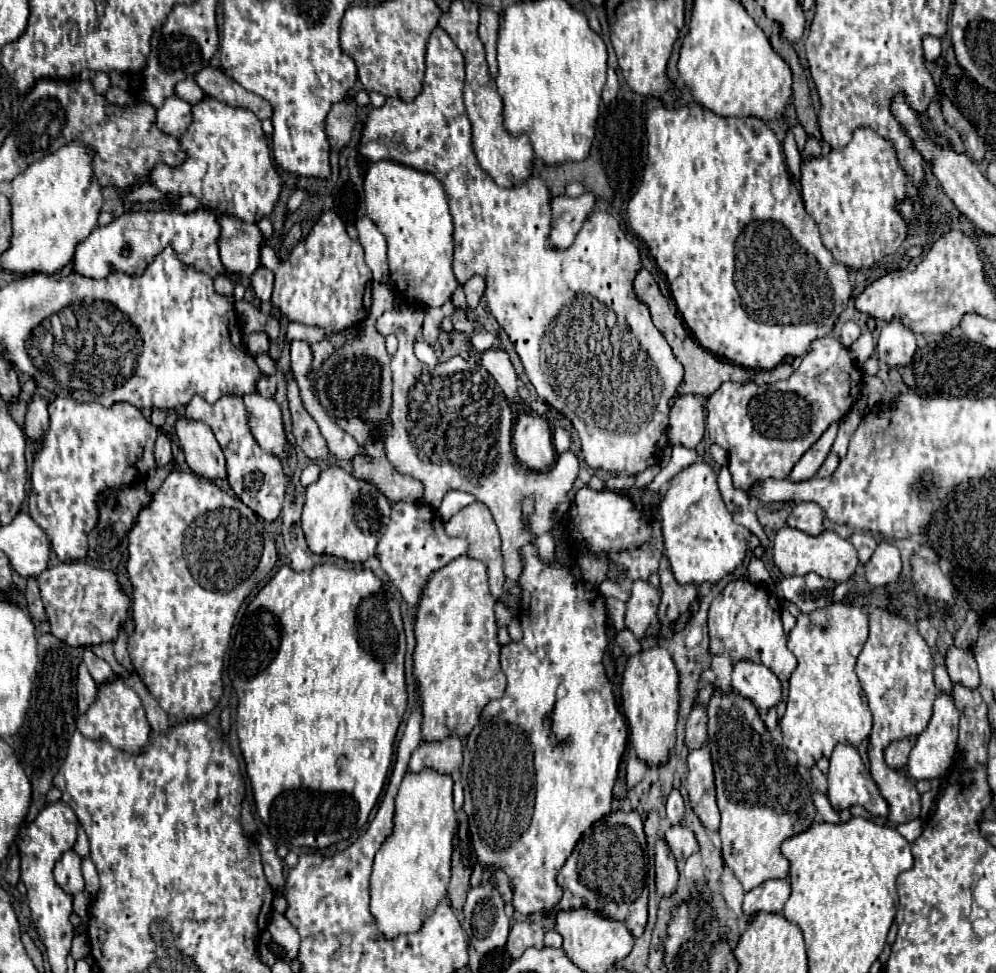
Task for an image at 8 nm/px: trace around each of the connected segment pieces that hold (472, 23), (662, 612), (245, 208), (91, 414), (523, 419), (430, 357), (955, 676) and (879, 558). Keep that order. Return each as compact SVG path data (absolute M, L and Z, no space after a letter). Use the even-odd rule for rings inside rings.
M454 1L450 5L450 11L444 13L440 17L440 27L452 37L452 41L456 43L456 47L462 51L464 59L466 59L466 81L464 81L464 103L466 103L466 111L472 123L472 133L474 133L474 151L476 157L482 165L482 169L486 173L492 175L492 179L500 185L500 187L516 187L522 185L534 171L534 151L530 145L528 135L520 135L520 137L512 137L506 129L504 129L504 119L502 119L502 99L496 91L496 83L490 79L488 73L488 63L484 57L484 45L478 39L478 7L470 1Z
M664 555L660 561L660 591L662 601L658 607L658 617L662 625L674 623L682 613L688 611L690 603L696 599L696 585L678 585L672 571L668 557Z
M204 97L192 107L192 123L180 137L180 147L186 153L180 165L154 165L152 173L148 173L150 185L158 191L174 195L190 193L202 207L216 209L220 215L232 215L246 223L257 224L274 211L284 181L270 155L270 139L252 111Z
M56 397L50 403L50 429L44 437L42 449L34 457L34 467L30 475L30 517L46 531L52 549L56 551L60 561L76 561L86 557L86 535L98 523L96 497L102 489L134 485L142 481L150 469L156 467L152 453L156 437L158 427L154 427L142 415L142 411L130 403L116 403L108 409L100 403L76 403L72 397Z
M526 411L520 413L514 425L512 443L518 461L528 469L544 471L556 459L556 451L552 445L552 431L548 423L536 413Z
M424 344L424 346L415 346L414 352L416 357L424 364L427 364L429 368L433 368L438 363L438 358L434 352L434 350Z
M950 645L946 651L946 669L954 683L962 683L964 687L970 687L970 689L976 689L980 683L978 667L972 651Z
M882 541L870 557L870 561L866 563L866 579L872 585L888 585L900 579L900 571L900 551L892 543Z

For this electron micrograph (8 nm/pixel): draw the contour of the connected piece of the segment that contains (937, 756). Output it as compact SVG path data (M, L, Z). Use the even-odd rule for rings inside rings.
M938 693L936 701L934 701L934 713L932 719L928 723L928 727L918 735L916 745L910 751L910 759L908 759L908 775L912 779L936 779L936 777L944 777L954 761L954 753L956 753L956 741L958 741L958 709L952 701L950 695Z

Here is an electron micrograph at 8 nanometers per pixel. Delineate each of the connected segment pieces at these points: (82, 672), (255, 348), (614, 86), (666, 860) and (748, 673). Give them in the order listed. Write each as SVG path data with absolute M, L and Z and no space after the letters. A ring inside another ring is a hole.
M80 663L80 669L78 669L78 711L80 713L88 711L88 707L96 699L96 693L98 693L98 685L90 677L86 665Z
M250 333L244 337L244 345L248 349L250 355L258 355L258 353L266 353L268 351L268 335L266 333Z
M610 67L610 69L608 69L608 81L606 81L604 93L602 93L604 103L608 105L608 103L616 97L616 93L618 93L618 77L616 77L616 71Z
M664 839L656 841L656 891L660 897L674 895L678 885L676 859Z
M754 661L734 663L732 689L744 697L750 697L760 713L778 705L782 699L782 685L778 677L766 665Z

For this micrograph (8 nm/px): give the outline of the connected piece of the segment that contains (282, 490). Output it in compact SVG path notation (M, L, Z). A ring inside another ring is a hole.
M198 395L192 397L192 401L186 405L184 417L190 421L202 421L208 423L226 455L228 461L228 483L238 495L242 503L246 503L258 517L264 521L274 521L282 511L282 501L286 495L286 483L284 483L284 471L278 457L268 455L252 437L252 431L248 429L248 411L242 397L228 395L220 397L216 403L206 403Z

